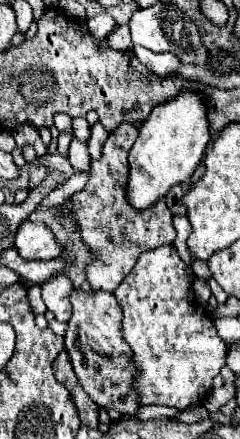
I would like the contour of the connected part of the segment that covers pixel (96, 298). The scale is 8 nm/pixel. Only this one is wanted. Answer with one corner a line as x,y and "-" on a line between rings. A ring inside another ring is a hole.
80,288
72,290
72,318
68,322
68,330
64,334
66,352
70,354
70,362
74,372
86,390
86,394
104,408
116,408
122,414
134,414
140,404
136,392
132,388
134,364
130,358
130,348
124,342
120,328
122,328
122,310
108,292
84,292

